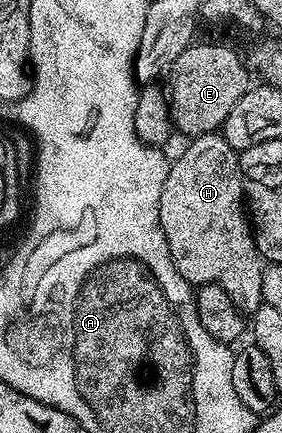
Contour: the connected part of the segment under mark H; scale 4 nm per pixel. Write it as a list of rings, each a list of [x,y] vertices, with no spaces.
[[[220,132],[205,133],[194,137],[189,146],[170,164],[163,191],[159,195],[159,223],[175,263],[175,271],[183,275],[189,284],[218,285],[231,295],[231,303],[246,315],[252,315],[263,303],[263,258],[257,252],[257,242],[253,240],[247,205],[243,200],[245,186],[241,176],[241,159],[238,150],[227,143]]]

